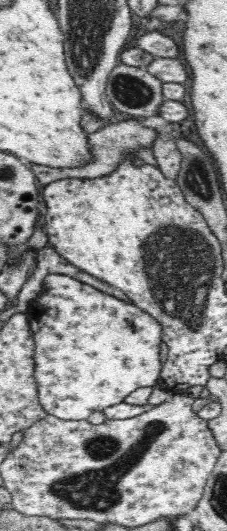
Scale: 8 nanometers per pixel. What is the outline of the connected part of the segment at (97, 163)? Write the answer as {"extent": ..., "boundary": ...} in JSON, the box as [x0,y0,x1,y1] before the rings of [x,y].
{"extent":[29,118,162,188],"boundary":[[[137,118],[112,123],[87,136],[92,157],[86,165],[74,169],[49,168],[33,163],[29,164],[29,166],[32,169],[32,173],[36,176],[40,188],[48,186],[48,184],[54,183],[55,181],[68,178],[98,179],[110,175],[113,170],[117,168],[117,165],[123,162],[123,159],[129,152],[137,152],[142,146],[151,148],[153,146],[152,142],[156,140],[156,136],[161,132],[162,130],[159,129],[153,130],[150,128],[150,125],[146,127],[145,121]]]}

